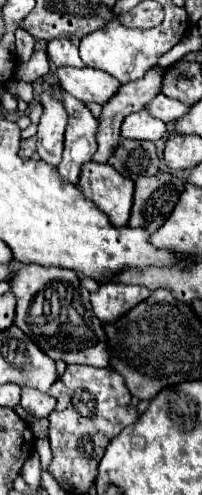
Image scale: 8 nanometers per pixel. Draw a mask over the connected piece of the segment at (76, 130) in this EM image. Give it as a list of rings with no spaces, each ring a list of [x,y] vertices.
[[[62,92],[62,104],[68,112],[68,126],[64,138],[64,158],[58,166],[58,172],[70,184],[78,184],[80,168],[84,162],[92,160],[96,152],[96,132],[98,120],[92,116],[86,104],[74,100],[74,96]]]

